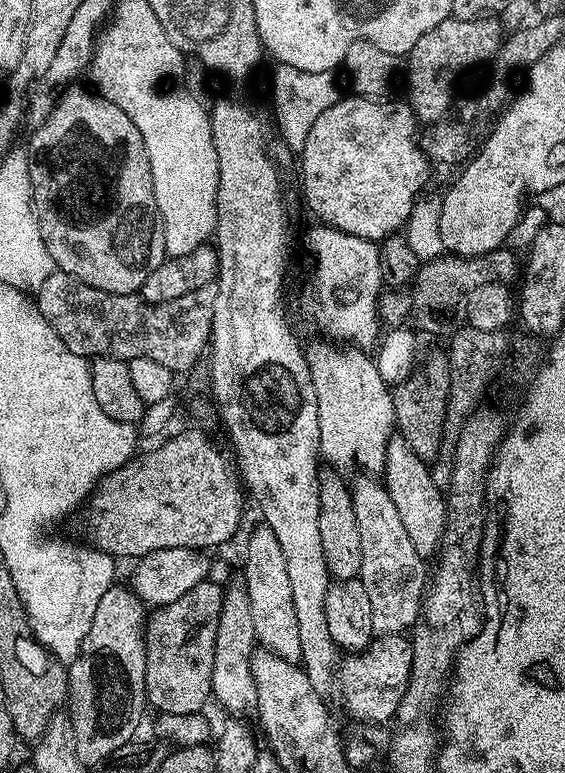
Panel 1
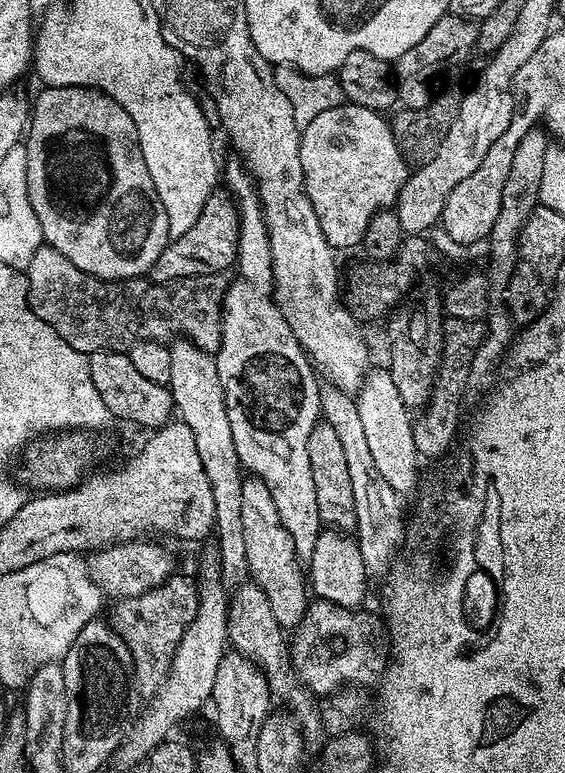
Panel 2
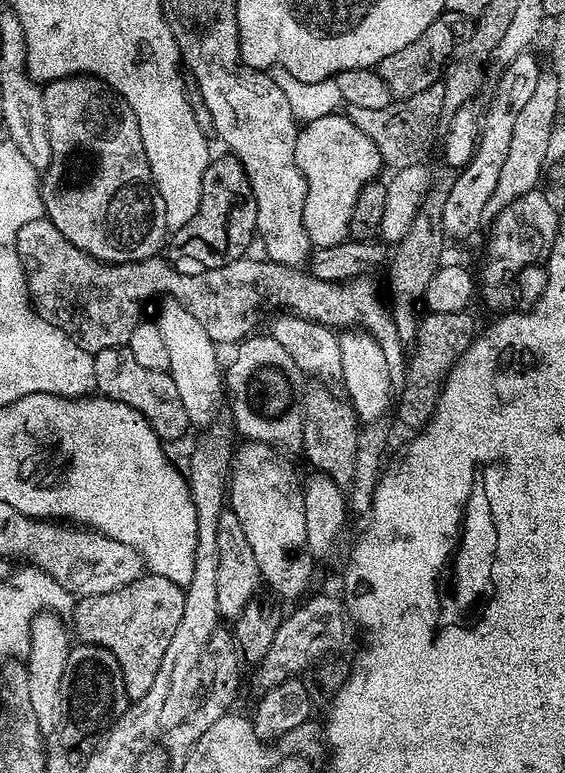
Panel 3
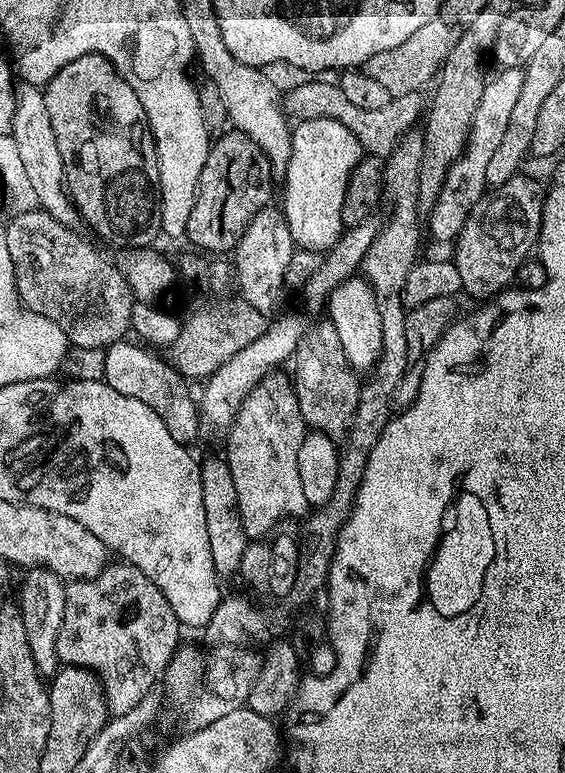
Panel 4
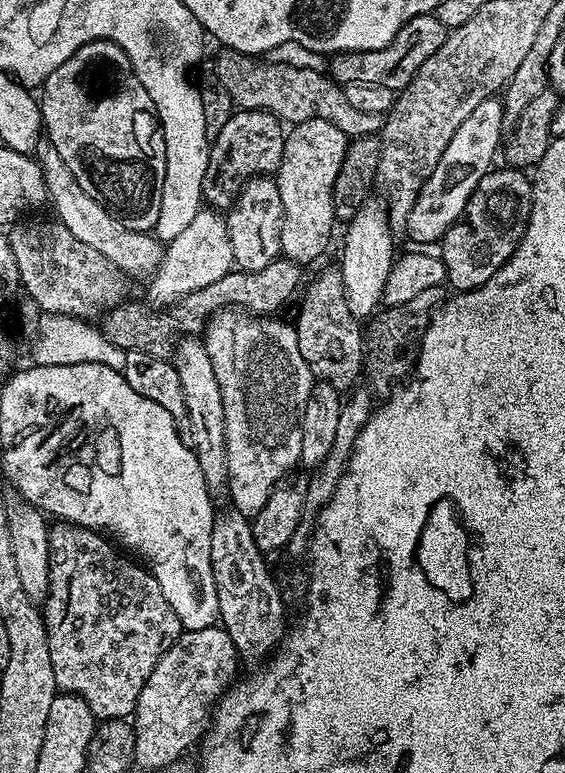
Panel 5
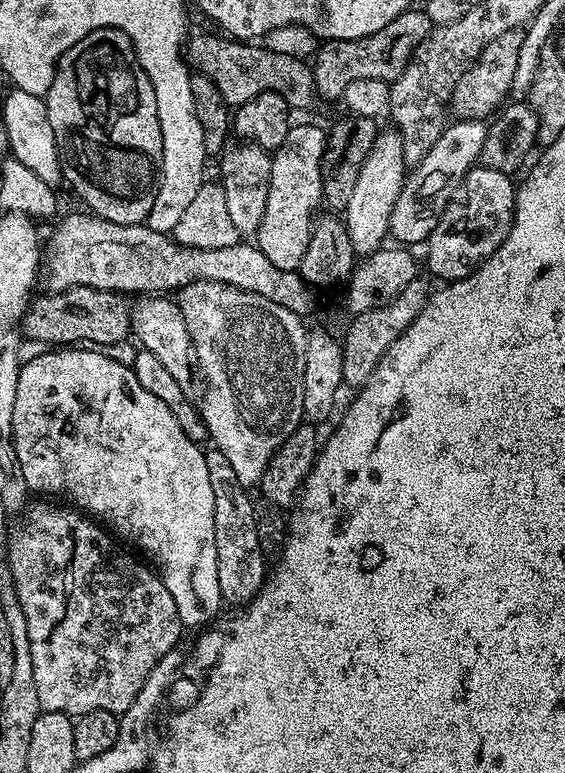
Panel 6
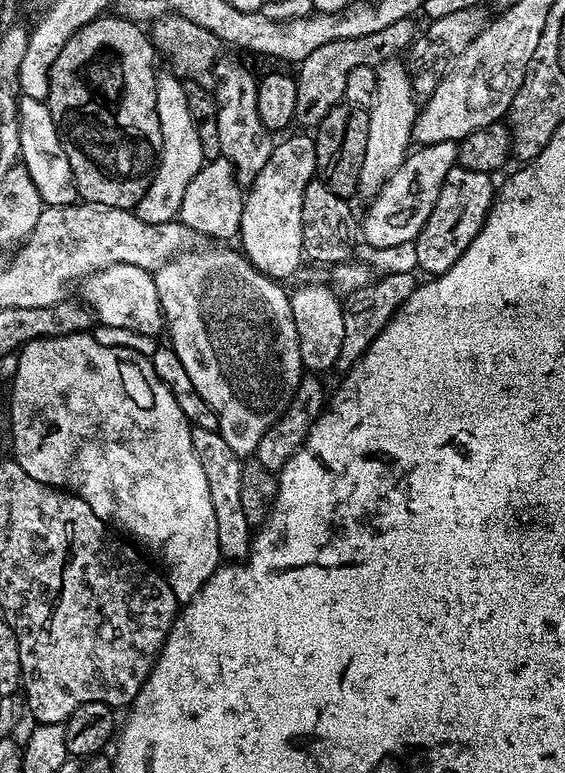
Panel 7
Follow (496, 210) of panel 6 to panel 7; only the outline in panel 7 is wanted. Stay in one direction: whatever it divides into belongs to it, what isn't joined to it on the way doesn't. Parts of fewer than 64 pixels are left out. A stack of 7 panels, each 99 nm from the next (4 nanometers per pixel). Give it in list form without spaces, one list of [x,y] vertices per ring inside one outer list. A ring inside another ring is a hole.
[[[454,167],[446,174],[446,182],[442,182],[442,194],[438,194],[438,202],[434,202],[434,210],[430,210],[430,218],[426,218],[426,226],[417,234],[414,241],[416,248],[416,264],[429,277],[440,276],[474,242],[474,238],[482,230],[488,212],[496,194],[497,185],[492,184],[493,177],[486,172],[466,170]]]

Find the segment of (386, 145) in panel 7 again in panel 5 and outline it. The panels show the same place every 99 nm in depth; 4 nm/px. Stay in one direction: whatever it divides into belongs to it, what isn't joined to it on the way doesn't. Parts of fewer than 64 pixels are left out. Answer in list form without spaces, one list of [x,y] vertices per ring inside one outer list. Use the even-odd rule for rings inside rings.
[[[369,198],[354,214],[354,218],[347,221],[344,232],[344,253],[340,256],[338,267],[342,274],[346,302],[350,306],[350,314],[357,320],[364,322],[381,307],[384,299],[386,278],[394,263],[392,256],[392,239],[394,233],[388,225],[388,210],[379,199]]]

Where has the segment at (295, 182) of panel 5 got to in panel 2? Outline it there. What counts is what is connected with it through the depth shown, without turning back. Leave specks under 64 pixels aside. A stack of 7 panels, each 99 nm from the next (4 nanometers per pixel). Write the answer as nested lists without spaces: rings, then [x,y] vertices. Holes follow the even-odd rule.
[[[347,102],[334,106],[334,110],[322,110],[314,122],[303,125],[300,133],[300,157],[306,194],[318,214],[318,226],[326,234],[333,250],[363,245],[370,218],[381,208],[392,208],[402,186],[409,178],[410,165],[405,160],[392,133],[392,125],[381,113],[366,110],[366,106]]]

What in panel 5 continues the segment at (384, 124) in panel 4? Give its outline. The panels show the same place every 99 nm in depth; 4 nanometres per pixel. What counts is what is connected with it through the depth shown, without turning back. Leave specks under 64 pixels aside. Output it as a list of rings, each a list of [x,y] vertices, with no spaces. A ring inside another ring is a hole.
[[[224,50],[221,53],[214,63],[214,71],[237,109],[261,108],[289,125],[322,118],[322,122],[331,122],[350,138],[374,136],[384,127],[384,116],[366,114],[350,106],[343,87],[321,70],[302,70],[293,64],[272,64],[266,58],[246,56],[243,52]]]

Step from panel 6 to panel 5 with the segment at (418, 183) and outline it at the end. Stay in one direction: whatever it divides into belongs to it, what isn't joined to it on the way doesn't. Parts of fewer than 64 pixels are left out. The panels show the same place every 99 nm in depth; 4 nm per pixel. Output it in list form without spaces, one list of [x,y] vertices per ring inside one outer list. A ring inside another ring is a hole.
[[[454,136],[442,150],[442,158],[438,166],[426,178],[418,198],[414,202],[414,210],[410,210],[408,215],[408,227],[406,236],[413,240],[416,246],[435,245],[454,226],[454,222],[466,210],[466,202],[470,202],[470,194],[482,182],[484,175],[480,168],[464,168],[464,136]],[[432,244],[432,245],[428,245]]]

